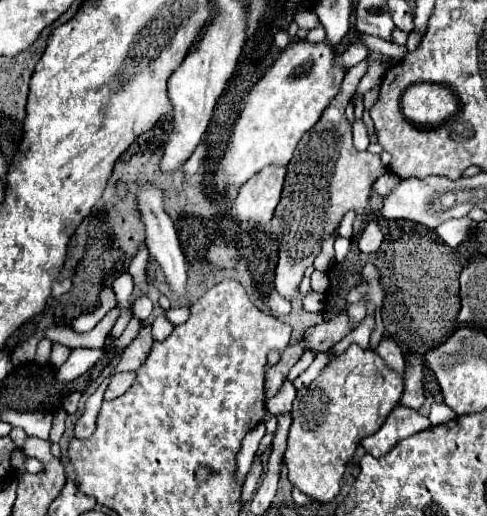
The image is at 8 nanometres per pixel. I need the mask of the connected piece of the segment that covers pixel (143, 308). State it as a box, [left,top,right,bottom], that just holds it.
[134,297,152,321]

